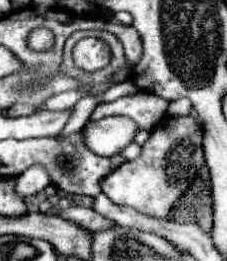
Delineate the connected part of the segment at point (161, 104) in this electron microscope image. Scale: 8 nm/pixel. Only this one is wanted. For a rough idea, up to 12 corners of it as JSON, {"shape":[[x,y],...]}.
{"shape":[[150,93],[98,105],[94,119],[124,115],[152,131],[168,101]]}

